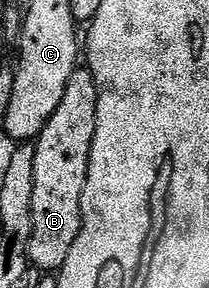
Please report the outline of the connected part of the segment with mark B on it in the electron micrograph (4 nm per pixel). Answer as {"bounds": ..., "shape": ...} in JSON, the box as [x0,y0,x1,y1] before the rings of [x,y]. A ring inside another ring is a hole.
{"bounds":[28,68,98,271],"shape":[[[89,68],[74,70],[68,87],[64,87],[64,99],[56,107],[52,119],[36,139],[36,187],[32,195],[32,235],[28,261],[39,271],[57,271],[62,268],[76,235],[82,226],[82,196],[88,179],[88,163],[92,151],[92,139],[96,135],[96,107],[98,92],[96,79]]]}

